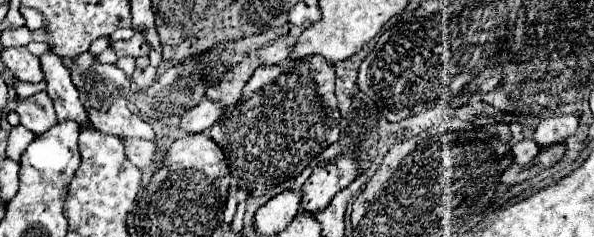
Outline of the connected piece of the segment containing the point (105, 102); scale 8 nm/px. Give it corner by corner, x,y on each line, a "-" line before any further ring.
82,53
74,59
74,69
72,73
72,81
80,91
82,103
88,111
90,121
94,123
94,127
100,133
106,135
118,135
118,137
136,137
136,139
148,139
148,141
156,141
156,133
152,129
150,123
146,123
144,119
140,119
136,113
132,113
126,105
126,93
130,91
130,81
126,79
126,75
114,67
114,65
98,65
96,55
92,53

